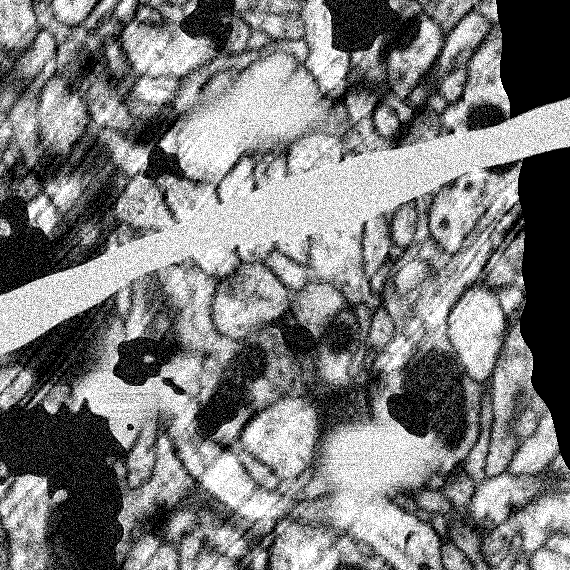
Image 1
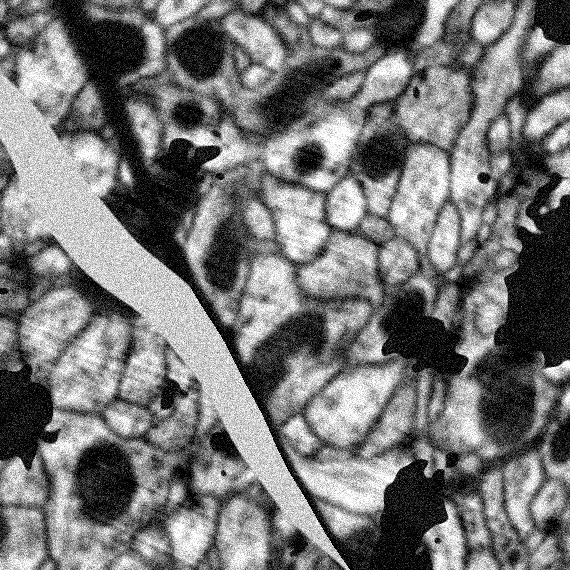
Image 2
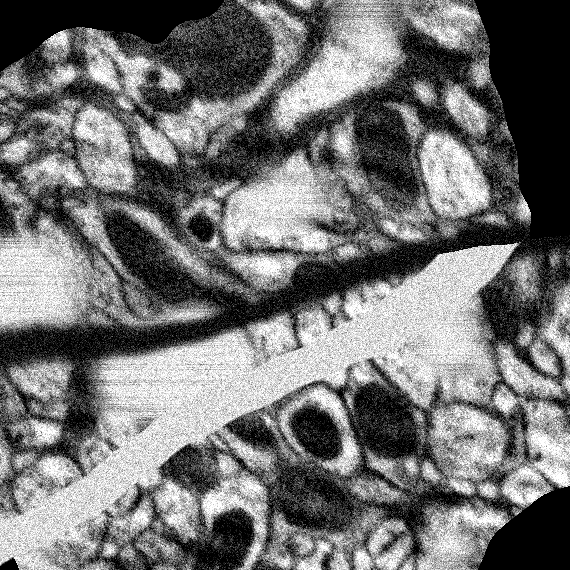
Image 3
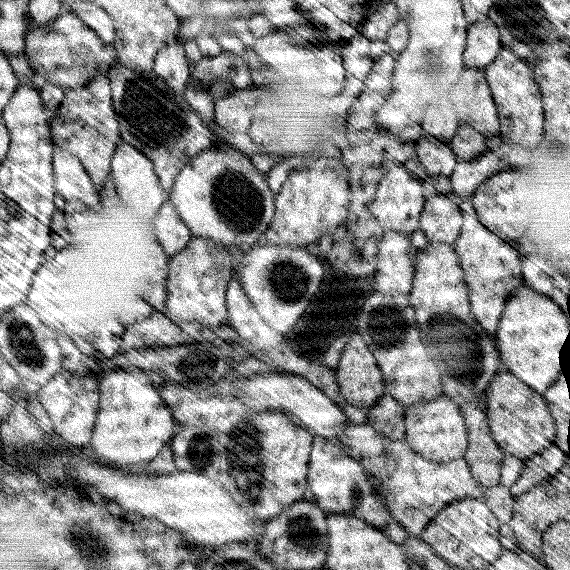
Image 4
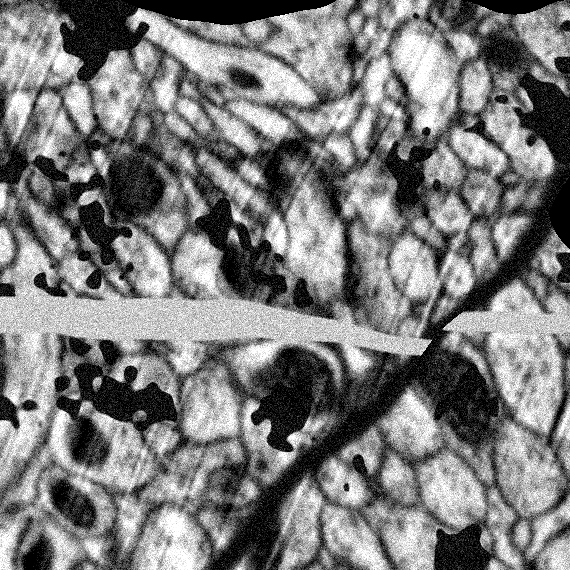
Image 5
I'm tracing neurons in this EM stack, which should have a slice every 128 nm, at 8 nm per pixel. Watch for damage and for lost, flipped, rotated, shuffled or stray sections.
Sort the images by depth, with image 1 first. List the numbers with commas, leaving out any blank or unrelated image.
1, 2, 3, 4, 5

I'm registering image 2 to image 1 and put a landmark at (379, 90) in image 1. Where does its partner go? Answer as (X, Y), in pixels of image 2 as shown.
(499, 108)

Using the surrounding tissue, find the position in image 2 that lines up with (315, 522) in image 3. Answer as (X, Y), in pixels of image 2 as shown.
(273, 86)

